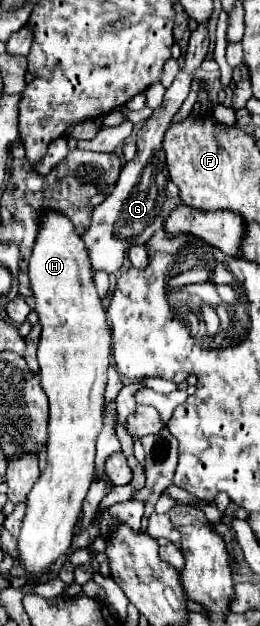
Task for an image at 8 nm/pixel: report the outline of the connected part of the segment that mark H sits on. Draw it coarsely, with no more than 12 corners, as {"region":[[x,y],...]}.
{"region":[[73,221],[29,259],[47,469],[17,539],[27,573],[71,547],[95,471],[111,325]]}

